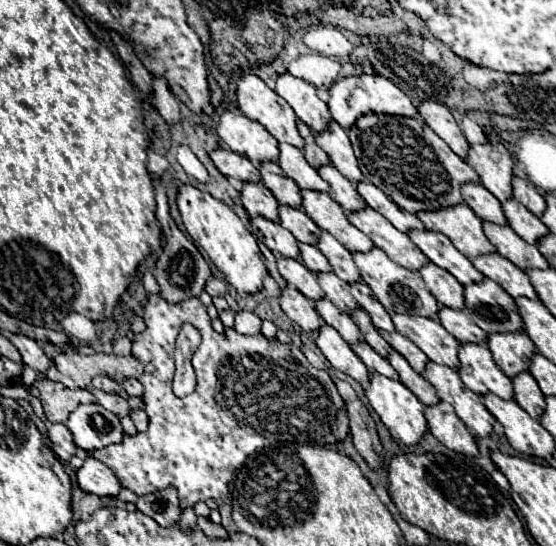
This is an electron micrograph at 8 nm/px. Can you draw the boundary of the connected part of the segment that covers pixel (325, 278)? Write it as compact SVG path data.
M332 271L328 273L318 273L318 283L322 287L322 291L326 293L326 299L330 299L338 309L346 311L346 313L352 313L358 303L356 299L350 295L348 291L348 283L344 283L340 277L336 277Z

